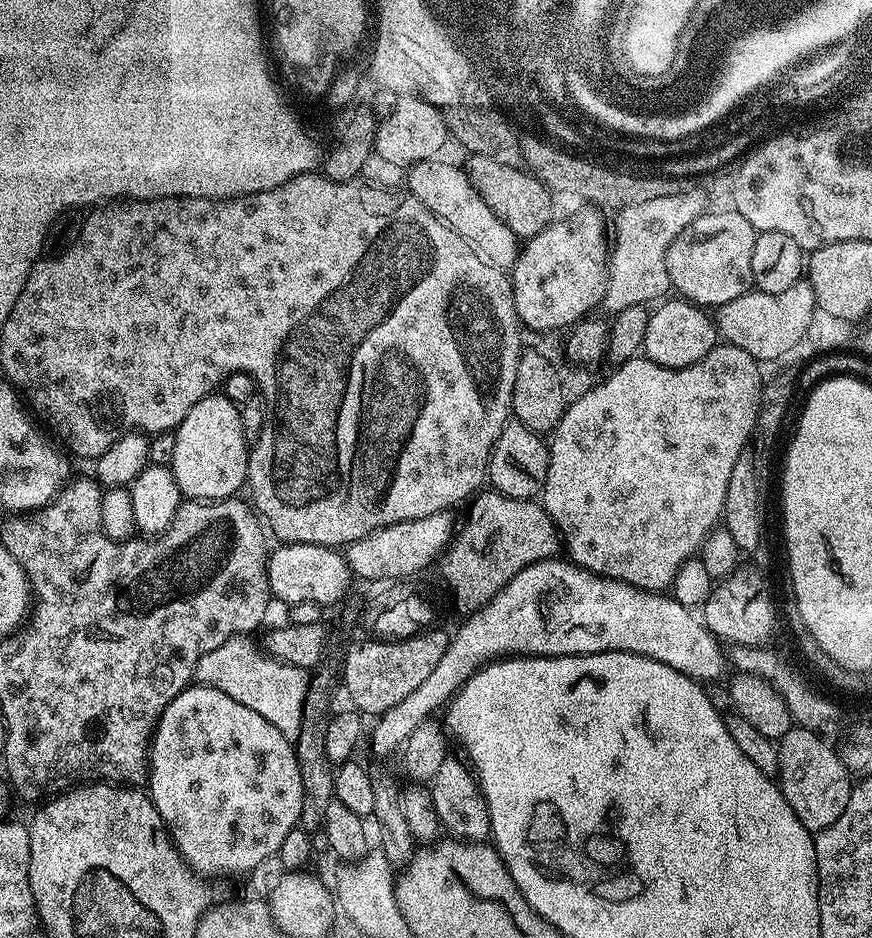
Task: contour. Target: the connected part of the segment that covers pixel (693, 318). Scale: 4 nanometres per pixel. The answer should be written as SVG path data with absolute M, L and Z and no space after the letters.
M683 298L670 299L657 303L651 309L642 347L643 355L654 361L660 370L690 366L706 358L706 354L710 354L710 350L718 343L715 319L701 305Z

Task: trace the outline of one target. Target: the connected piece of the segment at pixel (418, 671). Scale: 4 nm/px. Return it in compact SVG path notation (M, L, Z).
M420 630L404 640L379 640L367 638L361 644L353 643L345 655L342 688L352 699L351 707L361 714L375 718L381 716L390 706L398 706L402 698L414 694L426 677L438 666L442 654L448 649L449 633Z

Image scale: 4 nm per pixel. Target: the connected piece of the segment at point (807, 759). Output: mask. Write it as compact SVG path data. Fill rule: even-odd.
M799 726L790 729L778 742L780 793L784 795L786 802L790 802L802 826L806 826L813 834L838 822L842 810L846 810L846 802L850 802L850 794L854 787L853 773L849 772L841 753L835 752L827 742L829 741L819 732Z

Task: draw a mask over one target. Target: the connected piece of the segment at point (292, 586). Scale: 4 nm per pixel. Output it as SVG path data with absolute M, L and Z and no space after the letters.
M285 544L271 549L268 558L268 581L273 597L281 600L285 606L298 602L318 602L325 606L339 605L349 595L348 587L354 583L354 577L348 568L348 562L336 548L323 548L321 544Z

